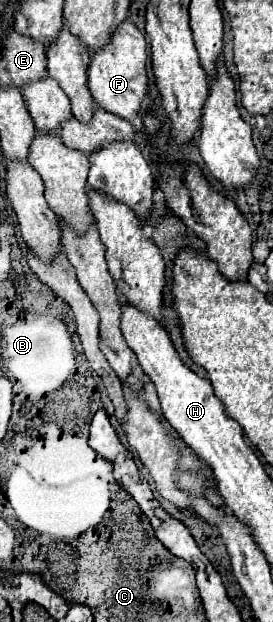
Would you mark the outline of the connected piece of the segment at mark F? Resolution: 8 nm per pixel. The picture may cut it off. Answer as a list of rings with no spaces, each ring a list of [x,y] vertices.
[[[126,18],[114,32],[108,44],[92,52],[88,64],[88,88],[96,104],[106,112],[112,112],[120,118],[132,120],[140,114],[142,102],[148,96],[148,76],[146,76],[146,40],[136,24]]]

